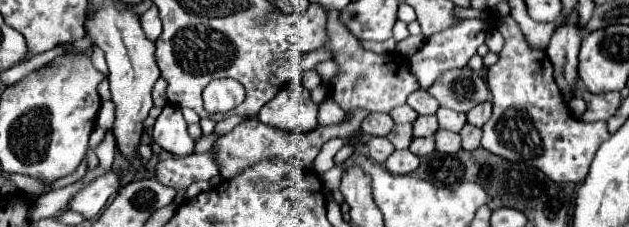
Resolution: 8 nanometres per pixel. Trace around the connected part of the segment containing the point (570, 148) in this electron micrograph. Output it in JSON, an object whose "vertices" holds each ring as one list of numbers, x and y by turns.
{"vertices":[[511,17,501,19,499,31,505,37,505,47,499,53,499,63,495,63,493,67,487,69,487,87,493,97,491,99,493,113,491,113,491,119,483,125,481,147,485,147,487,151,491,151,507,161,533,165,555,183,577,183,577,185,583,183,595,151,599,149,599,145,603,141,609,139,607,123,605,121,581,123,581,121,573,119,569,109,561,103,561,95,559,95,555,79,553,79,553,65,551,65,549,57,545,55,545,51,531,47,527,43,525,35,521,33,519,25]]}

